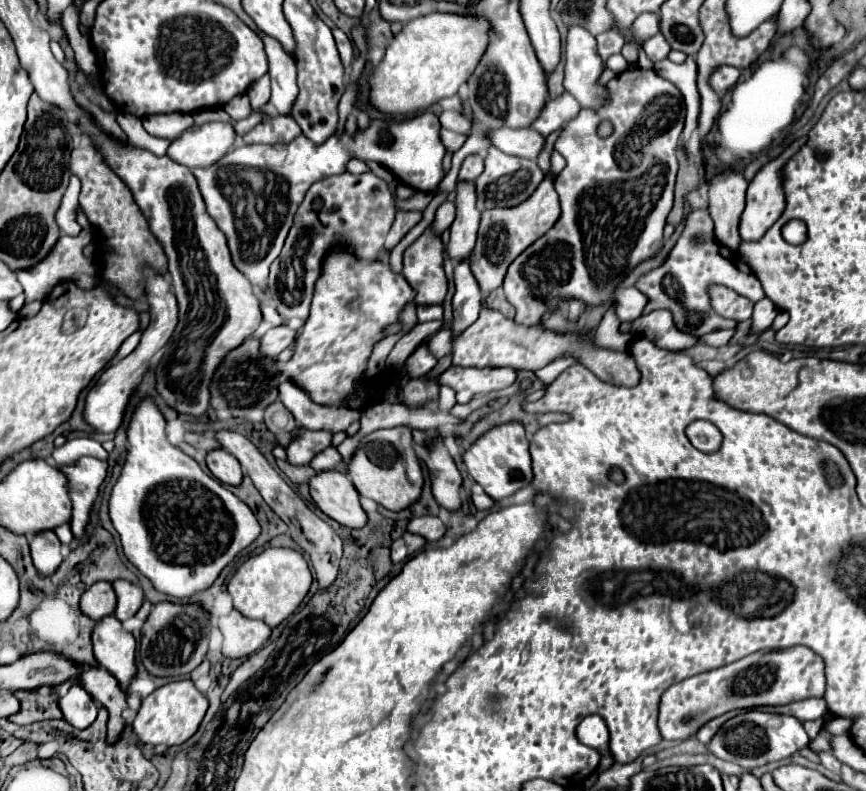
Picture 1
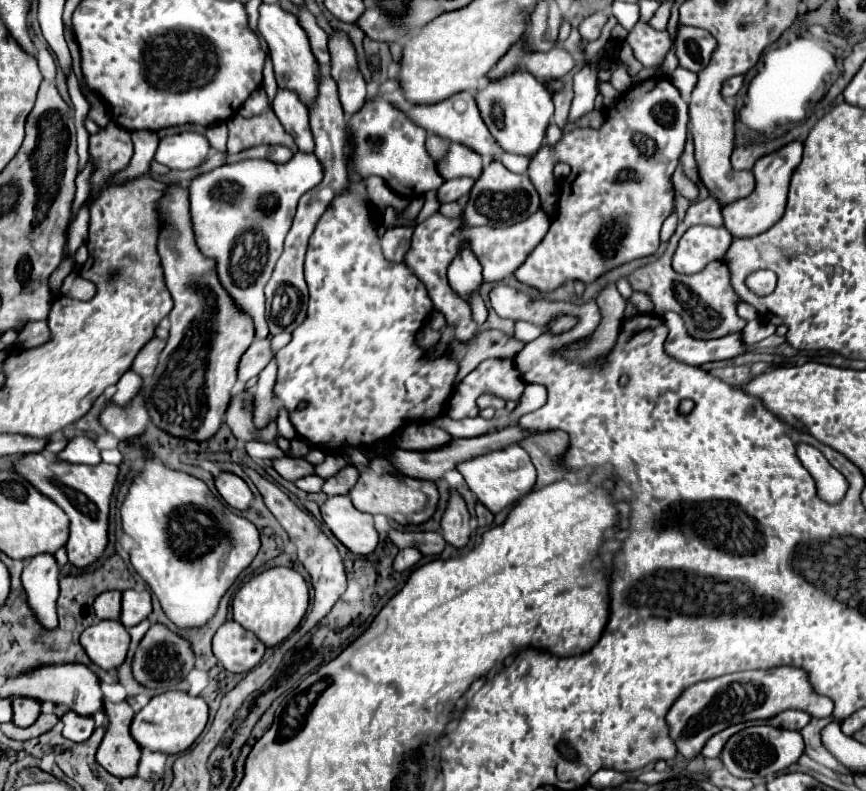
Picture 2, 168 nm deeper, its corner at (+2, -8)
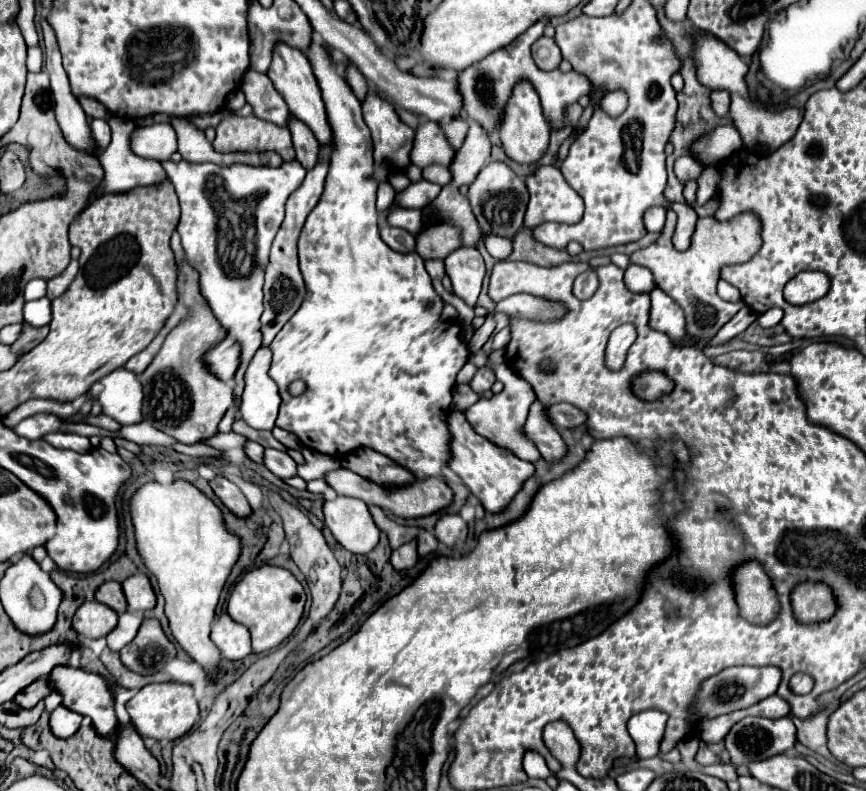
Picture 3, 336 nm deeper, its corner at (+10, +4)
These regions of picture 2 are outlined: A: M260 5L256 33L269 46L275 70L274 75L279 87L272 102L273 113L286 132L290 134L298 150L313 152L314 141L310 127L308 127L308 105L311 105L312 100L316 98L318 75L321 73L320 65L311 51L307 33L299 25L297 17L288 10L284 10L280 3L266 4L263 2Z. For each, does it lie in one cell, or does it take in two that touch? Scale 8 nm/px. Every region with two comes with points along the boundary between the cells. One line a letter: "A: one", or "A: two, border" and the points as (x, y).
A: two, border (279, 88), (292, 89), (307, 105)

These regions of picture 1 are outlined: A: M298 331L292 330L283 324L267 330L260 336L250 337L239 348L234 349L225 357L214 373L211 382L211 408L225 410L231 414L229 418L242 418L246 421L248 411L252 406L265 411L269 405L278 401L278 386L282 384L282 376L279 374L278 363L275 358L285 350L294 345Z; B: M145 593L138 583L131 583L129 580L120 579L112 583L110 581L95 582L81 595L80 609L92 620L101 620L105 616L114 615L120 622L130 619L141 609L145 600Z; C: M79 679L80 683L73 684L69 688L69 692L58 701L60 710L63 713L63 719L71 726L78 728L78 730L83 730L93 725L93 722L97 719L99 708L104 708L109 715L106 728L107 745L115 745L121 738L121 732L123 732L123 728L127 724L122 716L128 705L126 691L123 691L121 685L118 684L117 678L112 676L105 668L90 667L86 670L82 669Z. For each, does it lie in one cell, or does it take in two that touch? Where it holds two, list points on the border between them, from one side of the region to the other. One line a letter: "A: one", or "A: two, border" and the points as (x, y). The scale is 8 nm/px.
A: two, border (257, 336), (259, 352), (263, 356), (274, 359)
B: two, border (112, 583), (111, 585), (116, 597), (114, 614)
C: two, border (80, 682), (80, 685), (100, 706)

